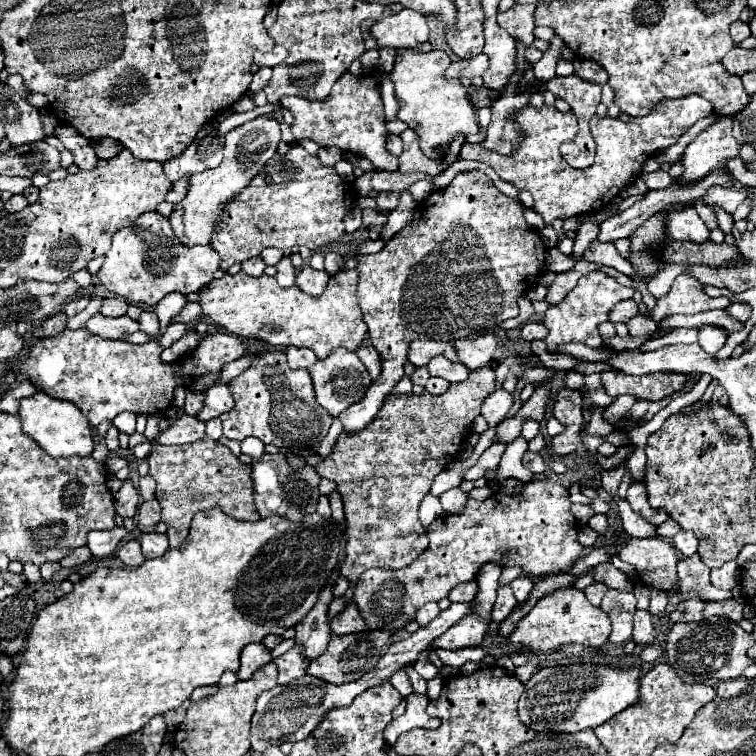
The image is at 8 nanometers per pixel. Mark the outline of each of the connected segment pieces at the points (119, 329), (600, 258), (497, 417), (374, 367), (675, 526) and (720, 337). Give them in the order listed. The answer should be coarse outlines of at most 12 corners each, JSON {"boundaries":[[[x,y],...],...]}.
{"boundaries":[[[100,312],[86,330],[100,338],[122,338],[138,330],[130,316],[108,318]],[[594,242],[584,260],[612,266],[626,276],[638,270],[610,242]],[[496,388],[482,404],[490,428],[510,410],[512,396]],[[362,346],[356,356],[368,368],[372,380],[380,374],[380,354]],[[672,518],[656,528],[660,536],[675,536],[682,528]],[[700,326],[698,344],[718,354],[728,332],[718,326]]]}

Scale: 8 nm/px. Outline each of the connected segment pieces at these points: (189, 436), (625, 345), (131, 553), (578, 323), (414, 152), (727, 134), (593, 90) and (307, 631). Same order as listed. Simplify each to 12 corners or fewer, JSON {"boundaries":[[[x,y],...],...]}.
{"boundaries":[[[182,414],[156,444],[188,444],[206,436],[204,422]],[[652,336],[619,337],[604,344],[616,351],[638,349]],[[126,542],[118,550],[118,558],[126,566],[144,562],[140,542]],[[590,272],[550,306],[548,350],[600,346],[598,326],[634,290]],[[414,130],[400,134],[404,152],[398,172],[426,172],[440,176],[448,166],[438,148],[438,160],[428,158]],[[732,116],[698,134],[684,150],[684,176],[696,182],[736,158]],[[576,74],[550,80],[548,90],[570,104],[580,132],[600,104],[602,86]],[[328,584],[314,608],[296,624],[296,644],[310,660],[330,642]]]}

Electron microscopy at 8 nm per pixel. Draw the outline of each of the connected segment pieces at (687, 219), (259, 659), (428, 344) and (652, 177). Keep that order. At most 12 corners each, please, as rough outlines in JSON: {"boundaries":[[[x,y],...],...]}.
{"boundaries":[[[690,206],[666,214],[674,240],[706,242],[706,224]],[[262,644],[244,646],[238,680],[248,680],[272,660]],[[416,340],[408,348],[414,366],[426,366],[434,356],[458,362],[450,342]],[[668,172],[644,174],[650,188],[666,188],[674,180]]]}

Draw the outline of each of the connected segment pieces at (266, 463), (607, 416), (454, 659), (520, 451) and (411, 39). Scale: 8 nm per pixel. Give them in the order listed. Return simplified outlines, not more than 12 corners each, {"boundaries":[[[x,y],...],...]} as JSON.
{"boundaries":[[[284,454],[252,464],[262,518],[316,512],[320,476]],[[618,396],[602,418],[610,424],[626,418],[636,400],[632,396]],[[486,646],[436,650],[438,658],[456,670],[466,662],[482,662]],[[524,436],[508,444],[496,486],[506,478],[516,478],[524,484],[534,472],[522,466],[522,456],[528,450]],[[416,10],[386,16],[370,28],[378,46],[416,48],[428,20]]]}

